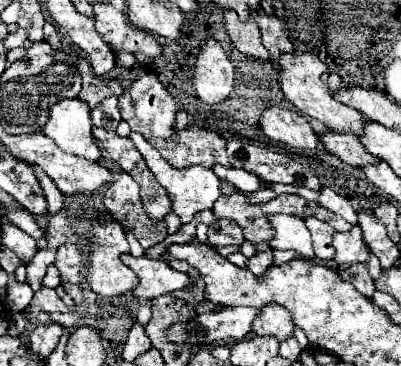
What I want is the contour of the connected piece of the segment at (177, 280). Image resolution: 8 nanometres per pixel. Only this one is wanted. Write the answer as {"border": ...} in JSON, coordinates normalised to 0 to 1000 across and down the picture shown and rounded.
{"border":[[[307,697],[307,719],[337,740],[347,757],[347,784],[332,790],[332,806],[342,817],[392,817],[401,806],[461,790],[476,779],[476,757],[466,746],[436,740],[411,713],[392,708],[362,708],[362,702],[332,702]]]}

